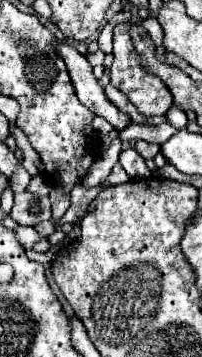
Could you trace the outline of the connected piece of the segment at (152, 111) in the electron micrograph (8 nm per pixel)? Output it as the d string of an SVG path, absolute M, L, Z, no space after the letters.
M118 23L114 27L114 63L110 67L110 85L114 85L118 91L122 91L128 101L142 113L142 115L166 115L166 111L172 107L172 95L164 83L158 81L158 77L146 73L142 69L142 61L134 51L134 45L128 35L128 23Z

